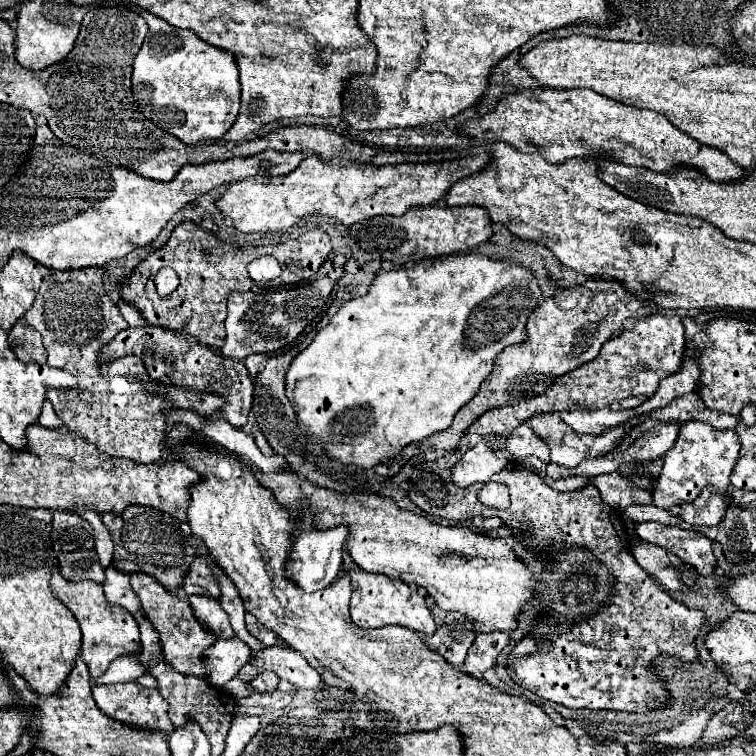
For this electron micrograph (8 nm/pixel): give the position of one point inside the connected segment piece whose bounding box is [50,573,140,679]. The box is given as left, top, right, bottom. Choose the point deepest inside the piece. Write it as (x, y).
(108, 632)

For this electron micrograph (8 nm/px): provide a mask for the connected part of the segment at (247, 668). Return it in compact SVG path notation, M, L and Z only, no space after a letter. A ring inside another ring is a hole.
M280 645L266 647L258 655L250 655L248 663L236 675L248 683L264 669L282 675L282 679L294 683L296 689L318 689L320 685L318 671L312 669L300 653Z

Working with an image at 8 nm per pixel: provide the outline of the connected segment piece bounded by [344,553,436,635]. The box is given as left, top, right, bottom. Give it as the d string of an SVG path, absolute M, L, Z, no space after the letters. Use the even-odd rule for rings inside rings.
M344 553L344 571L350 573L352 581L352 601L350 601L350 617L362 629L376 629L386 625L400 625L424 635L432 635L436 631L434 619L430 609L426 607L424 597L418 593L416 587L402 583L400 579L390 579L386 575L366 573L350 563L348 553Z

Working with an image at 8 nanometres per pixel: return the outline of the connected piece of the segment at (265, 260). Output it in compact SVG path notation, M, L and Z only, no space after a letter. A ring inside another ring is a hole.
M264 255L264 257L260 257L248 265L248 273L254 281L262 283L262 281L276 279L280 275L280 265L272 255Z

